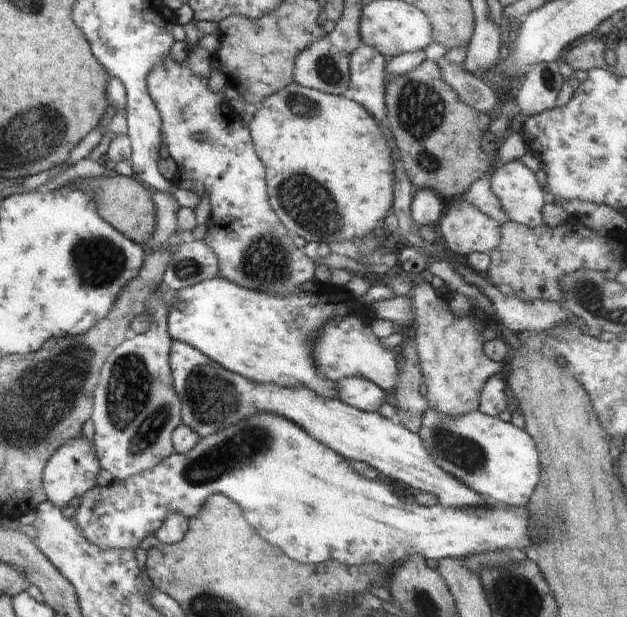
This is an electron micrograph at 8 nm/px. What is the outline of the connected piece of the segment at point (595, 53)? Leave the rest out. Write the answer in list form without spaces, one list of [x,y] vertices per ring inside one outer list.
[[[603,38],[582,41],[581,44],[572,44],[562,56],[572,70],[586,70],[593,68],[606,69],[609,67],[605,61],[605,51],[607,47]]]

